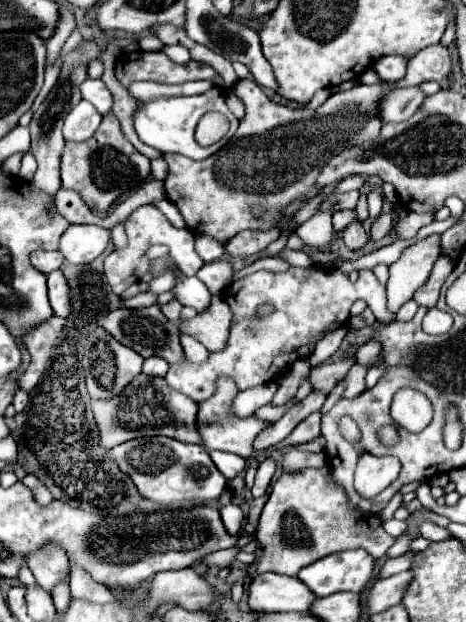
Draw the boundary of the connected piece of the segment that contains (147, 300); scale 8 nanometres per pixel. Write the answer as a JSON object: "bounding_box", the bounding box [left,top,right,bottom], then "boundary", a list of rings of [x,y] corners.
{"bounding_box":[124,291,158,309],"boundary":[[[146,291],[146,293],[138,293],[138,295],[134,295],[132,299],[126,299],[126,301],[124,301],[124,307],[130,307],[130,309],[150,307],[150,305],[154,305],[154,303],[156,303],[156,299],[158,299],[158,295],[156,295],[156,293]]]}

